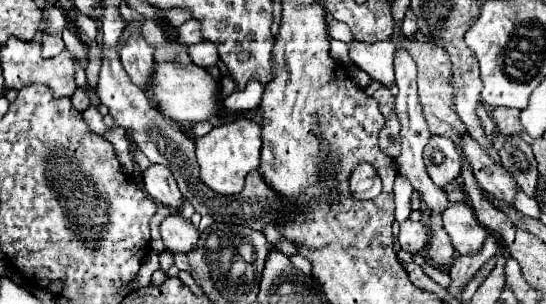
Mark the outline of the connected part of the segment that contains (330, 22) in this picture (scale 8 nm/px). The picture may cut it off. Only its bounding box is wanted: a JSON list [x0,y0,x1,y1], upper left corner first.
[326,17,354,43]

